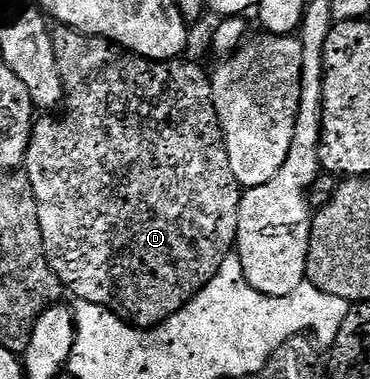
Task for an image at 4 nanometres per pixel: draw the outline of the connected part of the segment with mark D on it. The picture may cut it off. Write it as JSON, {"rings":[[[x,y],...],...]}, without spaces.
{"rings":[[[60,26],[53,33],[52,47],[64,85],[63,105],[68,106],[69,114],[61,122],[52,118],[56,116],[37,117],[26,159],[26,173],[38,204],[38,220],[48,263],[60,277],[61,283],[77,294],[75,297],[79,301],[107,306],[123,322],[131,322],[133,326],[159,326],[171,314],[181,310],[207,282],[214,280],[218,268],[222,268],[222,260],[226,260],[226,256],[233,253],[236,244],[242,187],[230,166],[223,129],[220,127],[218,112],[215,111],[214,98],[211,95],[209,71],[204,71],[196,62],[184,62],[183,57],[172,58],[168,62],[152,62],[149,58],[139,58],[136,54],[121,50],[109,38],[93,38],[92,35],[72,30],[69,26]]]}

